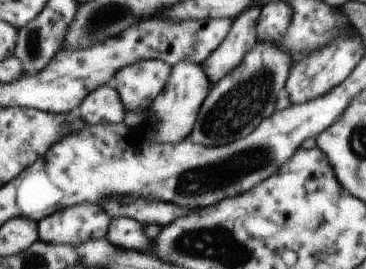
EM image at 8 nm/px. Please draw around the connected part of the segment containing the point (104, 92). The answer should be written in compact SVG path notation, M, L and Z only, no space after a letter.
M100 86L88 94L78 106L82 120L88 125L106 125L122 123L126 110L115 88Z

